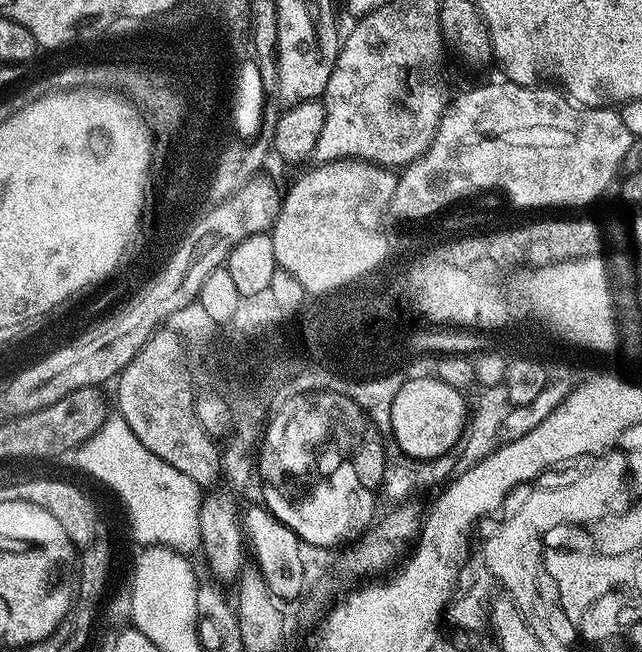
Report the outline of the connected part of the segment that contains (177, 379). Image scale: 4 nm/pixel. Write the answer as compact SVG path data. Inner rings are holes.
M156 330L152 337L145 342L145 345L142 346L140 352L137 354L134 359L129 362L128 365L118 375L118 379L115 381L114 386L116 386L116 400L114 396L114 404L120 407L119 415L123 420L128 423L132 433L140 439L142 444L146 446L148 450L158 458L162 458L162 462L166 462L170 466L174 466L176 470L182 470L182 474L186 474L188 478L194 481L195 484L201 486L207 486L207 484L216 484L222 480L222 452L221 449L216 449L217 441L213 437L206 434L206 430L202 430L202 422L198 422L198 414L196 413L196 401L198 399L197 393L192 393L192 381L193 377L186 372L184 364L181 361L181 354L179 345L176 343L176 340L173 340L173 336L170 335L161 335Z

